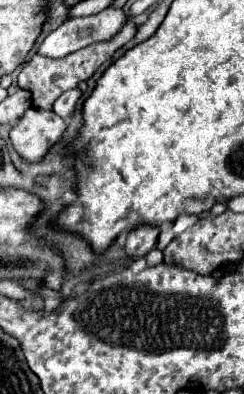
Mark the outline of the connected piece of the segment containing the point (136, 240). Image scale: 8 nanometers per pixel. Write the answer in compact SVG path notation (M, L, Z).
M144 226L130 230L126 246L124 246L128 258L132 258L132 260L144 258L156 246L158 232L160 232L158 228L144 228Z

